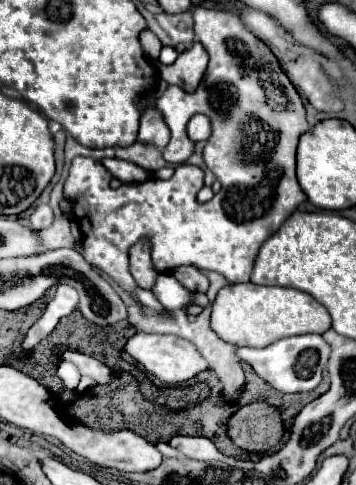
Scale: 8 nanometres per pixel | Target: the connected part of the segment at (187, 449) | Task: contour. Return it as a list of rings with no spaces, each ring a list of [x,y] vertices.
[[[176,435],[170,441],[169,445],[179,450],[184,456],[194,458],[194,460],[202,460],[202,462],[226,462],[228,456],[224,456],[210,438],[204,436],[183,436]]]

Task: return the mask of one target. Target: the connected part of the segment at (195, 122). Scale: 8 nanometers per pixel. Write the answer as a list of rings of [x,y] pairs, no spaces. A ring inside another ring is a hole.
[[[196,114],[190,122],[188,122],[188,136],[198,142],[198,140],[208,140],[212,132],[210,120],[204,114]]]

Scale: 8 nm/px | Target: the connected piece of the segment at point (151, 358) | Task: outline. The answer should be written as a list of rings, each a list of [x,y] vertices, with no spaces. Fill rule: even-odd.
[[[136,332],[128,342],[126,342],[126,352],[136,358],[144,368],[152,374],[156,374],[162,382],[166,384],[180,384],[190,378],[194,378],[198,372],[206,370],[208,364],[204,356],[196,350],[196,346],[180,336],[162,336],[162,334],[142,334]]]

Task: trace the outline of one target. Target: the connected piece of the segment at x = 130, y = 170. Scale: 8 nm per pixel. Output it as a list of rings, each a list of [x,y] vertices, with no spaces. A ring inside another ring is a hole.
[[[104,158],[102,164],[108,168],[108,172],[126,182],[126,184],[132,184],[132,182],[144,182],[148,180],[148,172],[140,166],[136,166],[134,162],[128,162],[128,160],[120,160],[120,158]]]

